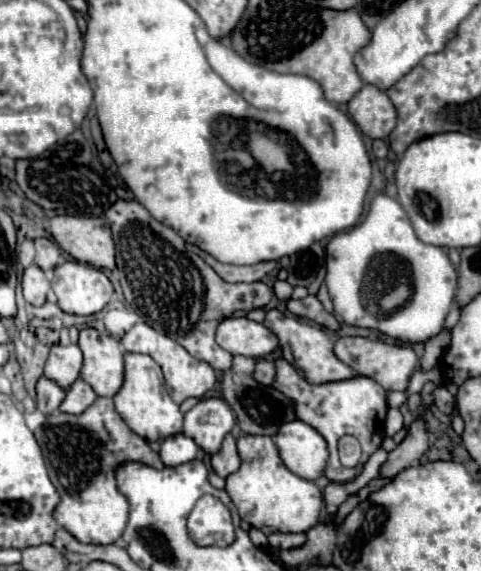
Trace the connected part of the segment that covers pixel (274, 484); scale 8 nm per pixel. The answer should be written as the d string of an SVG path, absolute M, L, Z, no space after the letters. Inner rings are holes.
M243 435L237 439L241 457L239 471L231 473L225 481L225 491L231 495L239 517L251 527L269 533L301 533L319 523L323 509L323 493L313 481L305 481L291 473L279 457L279 449L271 437Z

